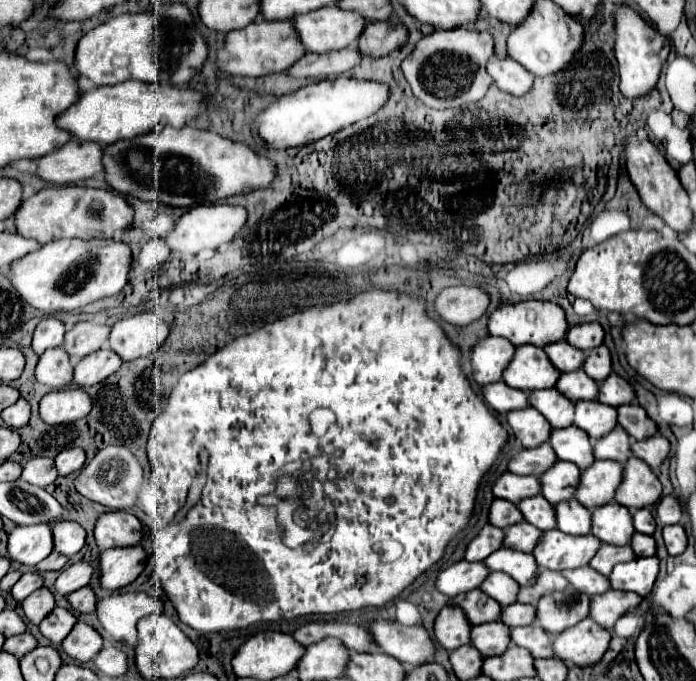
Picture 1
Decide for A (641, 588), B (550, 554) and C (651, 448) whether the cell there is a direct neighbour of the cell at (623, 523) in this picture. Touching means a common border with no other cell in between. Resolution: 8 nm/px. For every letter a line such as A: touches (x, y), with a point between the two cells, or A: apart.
A: apart
B: touches (597, 537)
C: apart

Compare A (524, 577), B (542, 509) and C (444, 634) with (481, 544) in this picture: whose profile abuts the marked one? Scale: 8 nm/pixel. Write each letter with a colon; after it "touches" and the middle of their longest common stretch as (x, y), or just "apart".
A: touches (492, 552)
B: apart
C: apart

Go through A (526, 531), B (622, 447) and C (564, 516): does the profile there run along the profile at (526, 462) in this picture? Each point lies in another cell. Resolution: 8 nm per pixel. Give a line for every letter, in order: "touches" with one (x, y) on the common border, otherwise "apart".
A: apart
B: apart
C: apart

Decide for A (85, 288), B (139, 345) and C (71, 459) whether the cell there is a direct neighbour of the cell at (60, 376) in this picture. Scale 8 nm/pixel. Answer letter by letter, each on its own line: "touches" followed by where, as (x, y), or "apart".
A: apart
B: apart
C: apart

